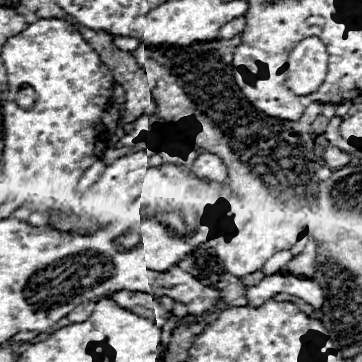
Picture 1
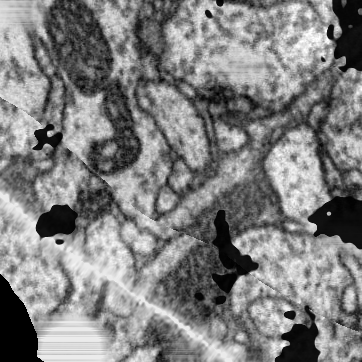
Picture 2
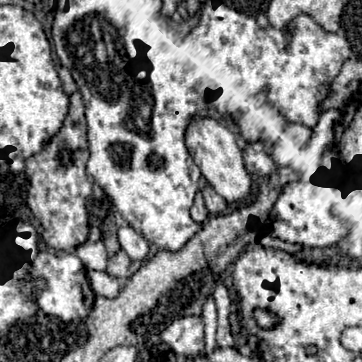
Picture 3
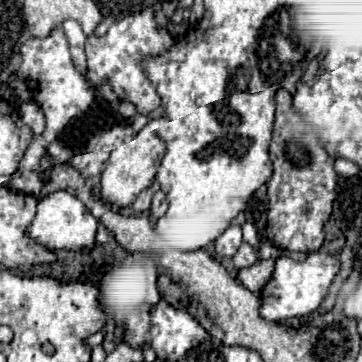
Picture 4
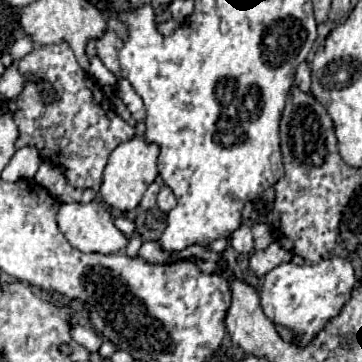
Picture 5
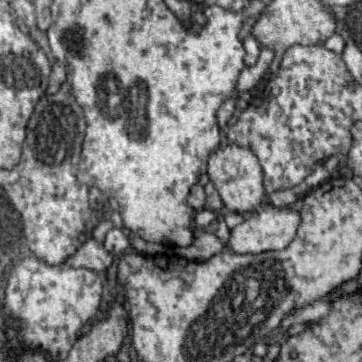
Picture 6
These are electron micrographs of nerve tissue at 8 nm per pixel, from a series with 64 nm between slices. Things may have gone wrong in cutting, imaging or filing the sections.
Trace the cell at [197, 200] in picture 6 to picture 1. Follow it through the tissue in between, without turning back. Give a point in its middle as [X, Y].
[208, 165]

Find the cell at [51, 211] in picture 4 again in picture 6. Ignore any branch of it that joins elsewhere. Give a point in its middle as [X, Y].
[269, 229]

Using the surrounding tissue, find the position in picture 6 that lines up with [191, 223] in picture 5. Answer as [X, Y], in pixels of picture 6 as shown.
[170, 223]

